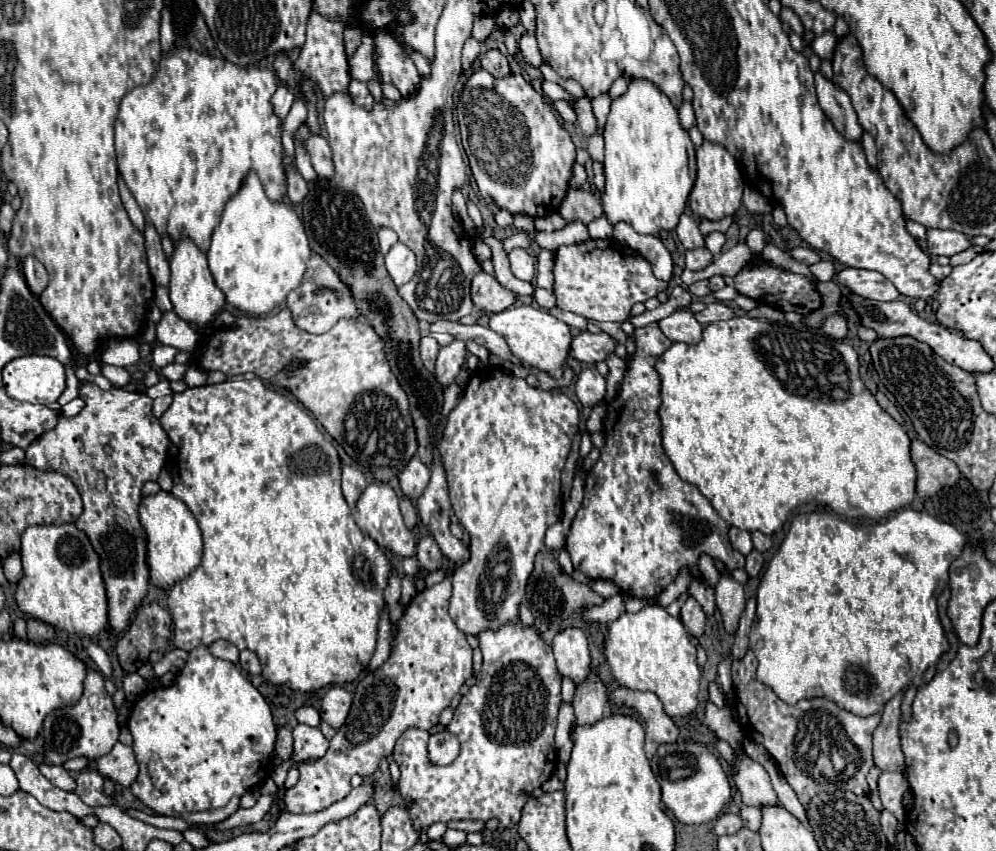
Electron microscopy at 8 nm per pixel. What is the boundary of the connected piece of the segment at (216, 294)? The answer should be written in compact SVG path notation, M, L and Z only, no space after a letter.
M184 238L180 242L174 244L174 254L170 260L170 268L172 268L172 278L170 278L170 300L174 306L174 312L190 322L192 328L202 328L206 324L210 324L214 320L214 316L222 310L224 306L224 294L216 288L210 270L208 270L208 260L206 254L198 250L198 246Z

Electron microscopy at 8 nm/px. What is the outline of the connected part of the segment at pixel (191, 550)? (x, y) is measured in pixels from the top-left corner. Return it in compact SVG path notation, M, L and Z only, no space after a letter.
M158 492L142 498L140 522L148 536L150 580L160 588L170 588L186 578L202 558L202 532L190 508L170 492Z

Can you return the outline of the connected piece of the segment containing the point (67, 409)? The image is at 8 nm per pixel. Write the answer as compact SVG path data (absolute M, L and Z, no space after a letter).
M76 398L76 400L68 402L66 406L62 406L62 408L60 408L60 414L62 414L62 416L76 416L76 414L82 412L82 408L84 408L84 400L82 400L82 398Z

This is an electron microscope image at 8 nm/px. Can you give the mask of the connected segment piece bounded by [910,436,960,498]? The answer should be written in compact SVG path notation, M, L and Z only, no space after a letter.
M912 436L910 456L916 466L916 492L922 498L934 496L942 486L952 486L960 476L960 470L952 460L940 456L916 436Z

